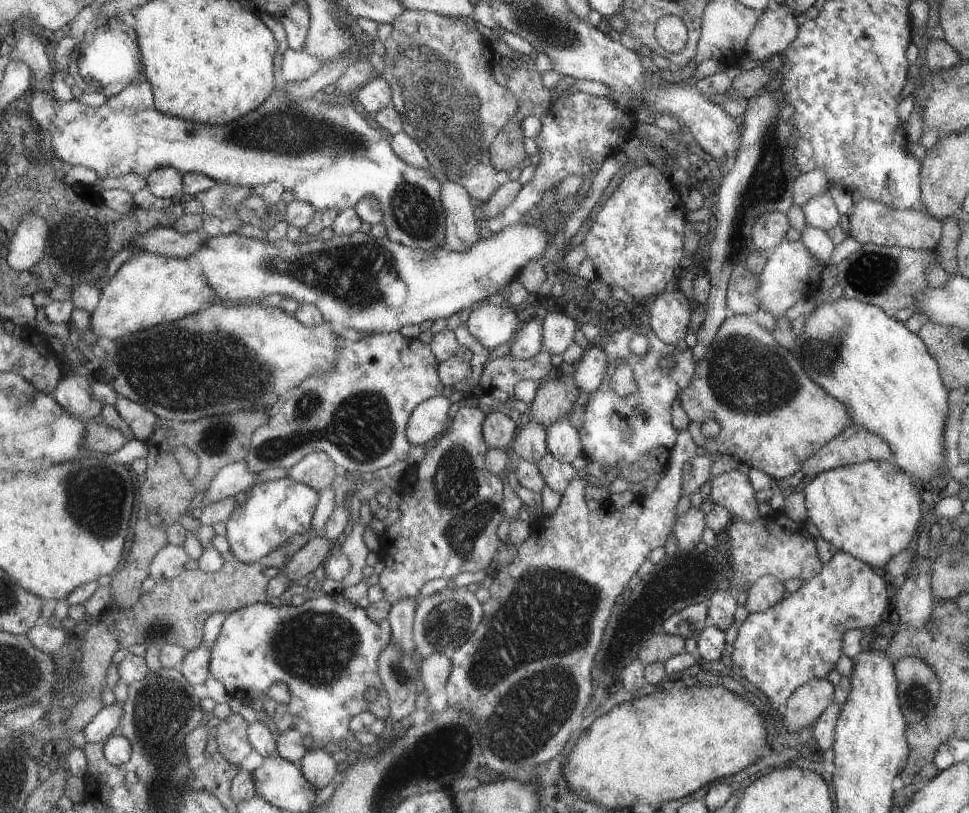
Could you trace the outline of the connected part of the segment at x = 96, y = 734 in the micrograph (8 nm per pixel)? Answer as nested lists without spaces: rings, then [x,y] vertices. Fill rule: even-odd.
[[[115,701],[112,705],[103,707],[103,710],[90,720],[90,723],[82,730],[87,742],[98,743],[112,736],[124,715],[123,704]]]

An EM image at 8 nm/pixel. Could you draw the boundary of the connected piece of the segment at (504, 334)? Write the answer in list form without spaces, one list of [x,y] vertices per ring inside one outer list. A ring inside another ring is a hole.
[[[488,302],[475,306],[465,324],[478,344],[489,351],[513,340],[513,334],[517,334],[521,326],[514,307]]]

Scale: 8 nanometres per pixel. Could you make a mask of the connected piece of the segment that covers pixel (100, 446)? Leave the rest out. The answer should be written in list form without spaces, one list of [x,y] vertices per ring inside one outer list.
[[[89,421],[87,425],[88,430],[84,443],[93,454],[110,455],[121,450],[129,442],[129,438],[122,430],[109,426],[105,422],[97,424],[97,422]]]

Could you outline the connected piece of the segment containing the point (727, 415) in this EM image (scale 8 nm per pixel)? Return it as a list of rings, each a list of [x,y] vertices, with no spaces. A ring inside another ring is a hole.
[[[727,315],[714,334],[709,350],[696,364],[692,380],[679,393],[680,406],[688,418],[686,429],[698,451],[708,455],[727,454],[777,482],[797,472],[805,459],[853,423],[845,406],[807,378],[790,351],[779,346],[772,334],[748,315]],[[709,419],[714,419],[719,426],[713,438],[703,437],[699,429],[701,423]]]

